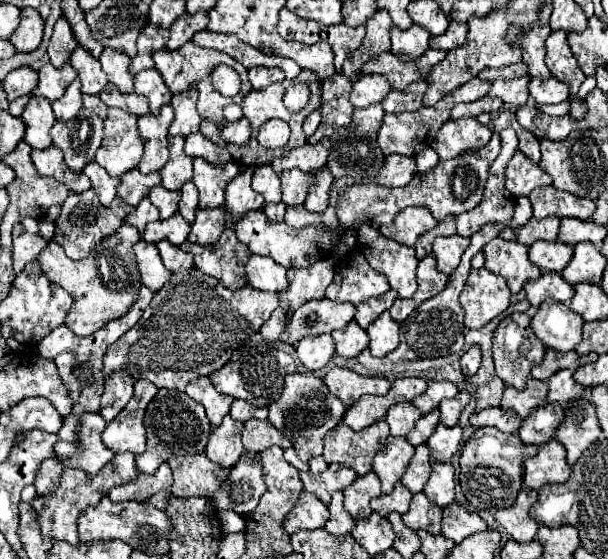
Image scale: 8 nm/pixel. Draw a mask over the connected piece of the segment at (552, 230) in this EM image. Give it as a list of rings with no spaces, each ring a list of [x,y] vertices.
[[[547,216],[543,220],[531,218],[525,226],[513,230],[515,232],[515,240],[531,246],[537,240],[545,240],[545,242],[555,242],[557,240],[557,232],[559,232],[559,224],[561,220],[557,216]]]

